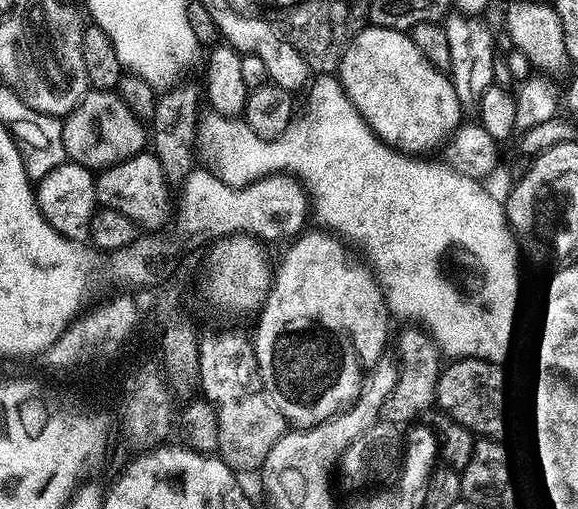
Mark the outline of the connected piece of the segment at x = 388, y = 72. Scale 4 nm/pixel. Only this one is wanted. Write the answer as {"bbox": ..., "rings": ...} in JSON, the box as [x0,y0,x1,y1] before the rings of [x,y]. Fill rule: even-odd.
{"bbox":[338,25,462,157],"rings":[[[366,25],[356,34],[344,51],[338,68],[338,78],[348,100],[364,119],[366,125],[385,145],[416,157],[420,151],[432,151],[443,144],[462,123],[460,102],[451,78],[435,67],[414,45],[411,34],[389,27]]]}

